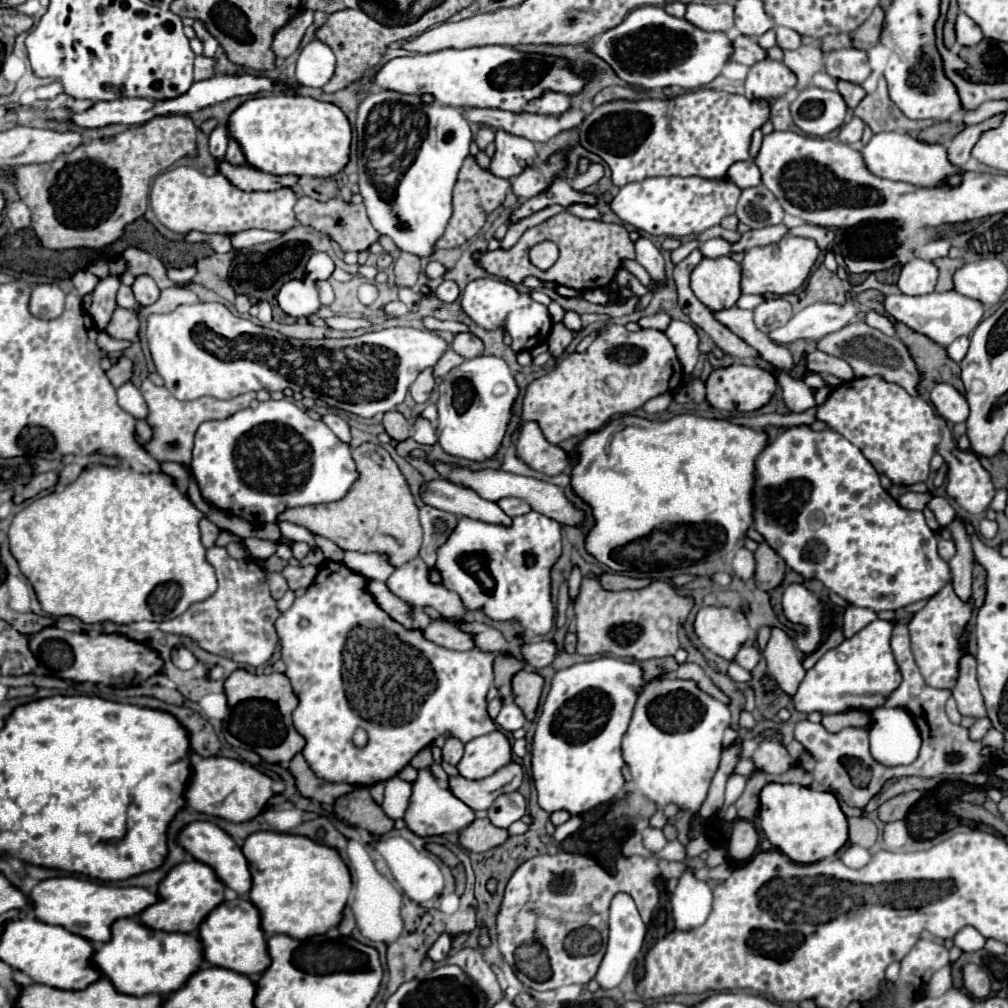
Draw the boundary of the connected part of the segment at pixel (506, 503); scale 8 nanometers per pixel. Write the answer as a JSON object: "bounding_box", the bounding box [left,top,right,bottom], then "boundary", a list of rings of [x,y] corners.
{"bounding_box":[496,498,530,518],"boundary":[[[502,498],[496,502],[510,518],[514,516],[522,516],[522,514],[528,514],[530,512],[530,506],[526,502],[522,502],[520,498]]]}

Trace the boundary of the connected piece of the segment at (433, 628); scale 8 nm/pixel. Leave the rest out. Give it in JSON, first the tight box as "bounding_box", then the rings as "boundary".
{"bounding_box":[422,620,474,650],"boundary":[[[434,620],[428,628],[422,630],[422,634],[426,640],[448,650],[472,650],[474,648],[474,640],[470,638],[470,634],[462,634],[458,626],[450,626],[444,620]]]}

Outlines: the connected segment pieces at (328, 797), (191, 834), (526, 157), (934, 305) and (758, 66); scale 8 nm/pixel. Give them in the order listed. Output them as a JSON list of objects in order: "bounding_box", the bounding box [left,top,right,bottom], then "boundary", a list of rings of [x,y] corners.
[{"bounding_box":[288,754,358,804],"boundary":[[[296,754],[296,756],[290,760],[288,770],[290,770],[290,774],[292,774],[294,780],[296,780],[298,792],[300,792],[304,798],[316,800],[316,802],[320,802],[320,804],[332,804],[332,802],[334,802],[336,798],[340,798],[342,794],[358,788],[358,786],[350,786],[350,784],[330,784],[330,782],[320,780],[320,778],[310,770],[310,766],[306,764],[306,760],[304,760],[302,754]]]},{"bounding_box":[176,822,252,894],"boundary":[[[190,822],[190,824],[186,824],[186,826],[180,830],[176,842],[178,842],[188,854],[192,854],[196,860],[200,860],[202,864],[210,866],[210,868],[216,872],[218,880],[220,880],[224,886],[236,890],[238,894],[246,894],[246,892],[250,890],[252,878],[250,878],[248,862],[246,862],[242,850],[240,850],[240,848],[234,844],[234,840],[232,840],[222,828],[218,828],[216,824],[212,824],[212,822]]]},{"bounding_box":[490,136,536,178],"boundary":[[[510,136],[510,142],[496,142],[496,156],[492,158],[490,172],[498,178],[514,178],[534,160],[536,148],[532,142],[520,136]]]},{"bounding_box":[884,290,984,346],"boundary":[[[954,290],[944,292],[944,294],[932,292],[932,294],[924,294],[924,296],[890,294],[884,298],[884,308],[894,320],[906,324],[908,328],[912,328],[918,334],[928,336],[930,340],[934,340],[940,346],[948,346],[954,338],[970,336],[984,314],[984,306],[980,302],[974,302],[972,298],[966,298]]]},{"bounding_box":[744,60,794,100],"boundary":[[[760,60],[750,68],[744,86],[748,98],[776,100],[794,88],[794,74],[790,74],[784,62]]]}]

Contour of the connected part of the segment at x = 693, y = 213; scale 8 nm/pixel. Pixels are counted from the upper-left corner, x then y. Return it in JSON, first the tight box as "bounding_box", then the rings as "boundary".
{"bounding_box":[610,176,740,238],"boundary":[[[660,176],[646,178],[642,182],[630,182],[620,188],[612,198],[610,210],[622,220],[632,224],[636,230],[650,236],[672,236],[672,238],[694,238],[700,232],[720,224],[724,216],[734,214],[740,188],[734,182],[706,182],[704,178],[678,178]]]}

